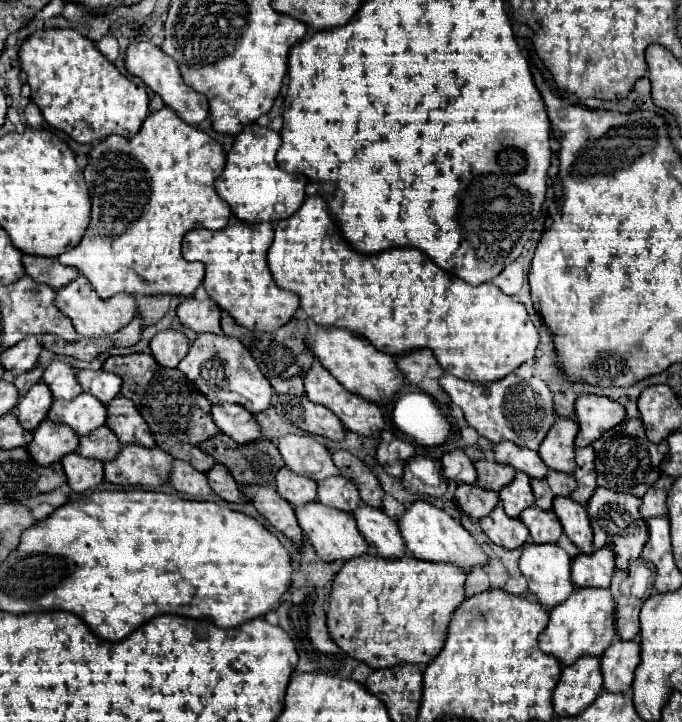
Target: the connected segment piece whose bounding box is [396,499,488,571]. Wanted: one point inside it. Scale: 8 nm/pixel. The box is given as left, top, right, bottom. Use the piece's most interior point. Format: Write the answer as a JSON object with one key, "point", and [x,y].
{"point":[430,533]}

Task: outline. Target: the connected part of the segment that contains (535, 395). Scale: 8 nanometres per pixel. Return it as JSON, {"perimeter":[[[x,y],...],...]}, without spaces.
{"perimeter":[[[444,373],[440,377],[440,385],[448,393],[452,403],[462,409],[468,425],[474,427],[482,437],[486,437],[492,443],[500,443],[508,439],[522,447],[538,449],[540,441],[546,437],[548,429],[554,423],[556,411],[552,405],[552,393],[546,387],[546,383],[538,377],[524,381],[516,375],[506,375],[504,379],[482,385],[482,383],[460,381],[458,377]]]}

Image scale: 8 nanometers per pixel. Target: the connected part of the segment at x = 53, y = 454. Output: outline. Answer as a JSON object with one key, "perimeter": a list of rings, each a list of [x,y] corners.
{"perimeter":[[[48,419],[42,421],[32,435],[34,437],[26,445],[26,449],[32,459],[36,459],[36,463],[44,467],[60,461],[68,453],[74,453],[78,447],[78,435],[70,427],[52,423]]]}

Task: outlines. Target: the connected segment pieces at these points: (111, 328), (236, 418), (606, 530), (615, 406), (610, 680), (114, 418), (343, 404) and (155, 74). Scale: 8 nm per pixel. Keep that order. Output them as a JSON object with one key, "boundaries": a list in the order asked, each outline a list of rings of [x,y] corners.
{"boundaries":[[[[78,275],[72,283],[58,289],[54,303],[66,317],[70,317],[74,329],[82,337],[112,335],[118,329],[122,329],[124,325],[128,325],[132,321],[132,317],[136,315],[136,301],[132,295],[120,293],[120,295],[114,295],[112,299],[100,299],[96,295],[96,291],[92,291],[92,285],[88,283],[88,279],[82,279],[82,275]]],[[[236,403],[212,405],[210,415],[216,427],[236,443],[250,443],[260,437],[260,425],[256,423],[254,415]]],[[[596,487],[594,495],[586,503],[590,523],[594,529],[594,547],[596,549],[604,547],[604,545],[612,547],[612,551],[616,553],[616,567],[618,569],[626,569],[632,559],[638,559],[644,543],[648,541],[648,527],[638,511],[640,503],[642,503],[642,499],[636,495],[616,493],[612,489],[604,489],[604,487]]],[[[584,393],[576,399],[576,419],[580,431],[576,435],[576,445],[584,447],[598,439],[604,431],[612,429],[624,419],[624,407],[610,397]]],[[[614,641],[600,657],[604,689],[608,691],[628,691],[634,679],[634,669],[640,663],[640,643],[634,641]]],[[[118,395],[112,399],[112,403],[108,403],[106,409],[108,409],[106,425],[116,433],[122,445],[136,443],[144,447],[154,447],[154,437],[130,399]]],[[[318,361],[312,365],[308,375],[304,377],[304,387],[306,387],[306,397],[312,403],[320,403],[320,405],[328,407],[342,421],[342,425],[348,431],[354,431],[354,433],[360,433],[360,435],[366,435],[366,437],[380,437],[380,431],[384,427],[384,419],[382,419],[380,409],[374,403],[362,399],[360,395],[348,393]]],[[[142,41],[142,43],[132,43],[128,49],[126,49],[126,69],[140,77],[154,93],[158,93],[164,103],[174,109],[186,123],[190,125],[196,125],[200,121],[204,121],[208,115],[210,115],[210,107],[208,107],[208,99],[204,99],[204,95],[200,95],[198,91],[194,91],[190,85],[184,83],[182,75],[180,75],[180,67],[178,63],[168,57],[160,47],[152,45],[150,41]]]]}

